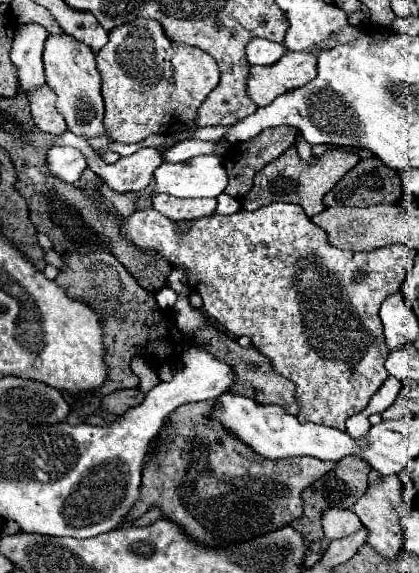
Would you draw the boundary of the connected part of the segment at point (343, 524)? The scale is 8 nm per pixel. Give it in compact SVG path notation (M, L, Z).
M328 508L322 512L322 528L324 528L324 536L328 540L344 538L344 536L356 532L360 526L362 526L362 522L352 510Z

